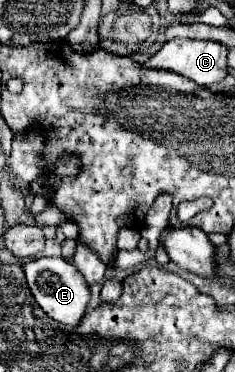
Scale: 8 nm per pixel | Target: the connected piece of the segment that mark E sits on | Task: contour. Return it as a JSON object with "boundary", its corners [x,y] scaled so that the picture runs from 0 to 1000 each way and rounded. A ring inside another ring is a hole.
{"boundary":[[[170,691],[170,696],[128,702],[102,718],[102,734],[111,734],[111,755],[153,815],[187,831],[196,847],[213,847],[230,863],[272,868],[272,874],[340,868],[366,836],[366,820],[383,809],[383,772],[366,772],[366,755],[349,750],[349,739],[332,739],[323,718],[298,702]]]}

